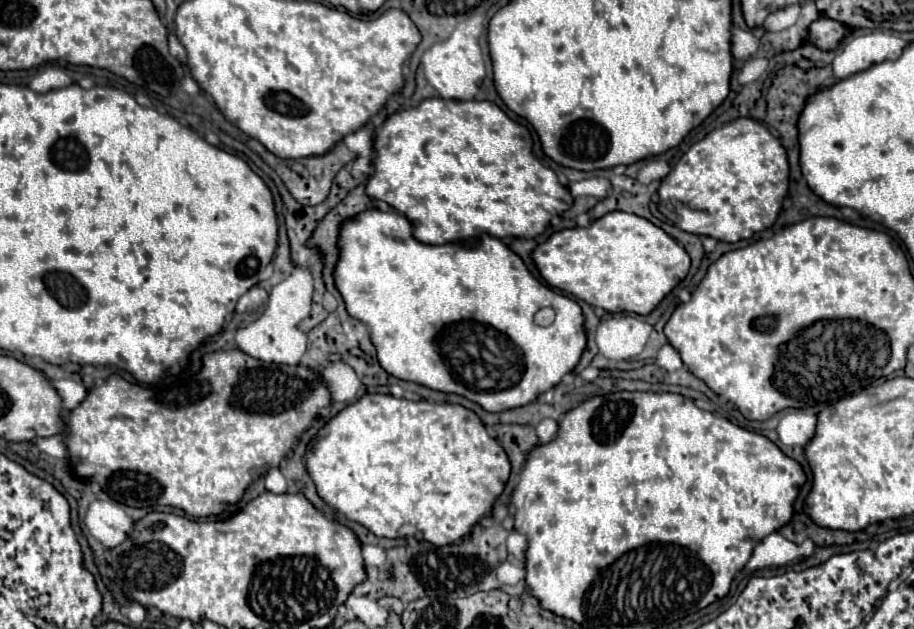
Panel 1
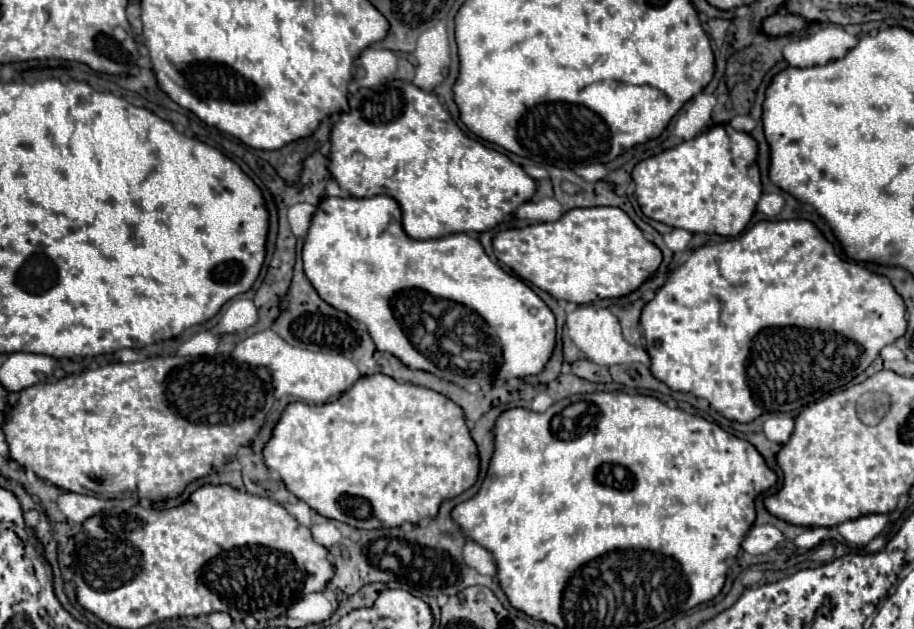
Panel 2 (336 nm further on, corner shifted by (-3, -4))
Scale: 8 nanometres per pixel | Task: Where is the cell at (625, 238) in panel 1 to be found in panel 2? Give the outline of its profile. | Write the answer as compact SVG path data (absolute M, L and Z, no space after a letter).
M618 207L572 209L556 223L538 223L524 229L500 231L494 237L494 253L520 279L540 287L554 299L564 299L578 305L586 305L596 299L624 297L636 291L646 279L654 277L662 263L662 251L652 241L648 241L636 223Z

